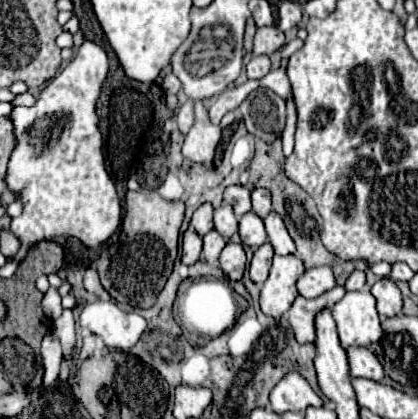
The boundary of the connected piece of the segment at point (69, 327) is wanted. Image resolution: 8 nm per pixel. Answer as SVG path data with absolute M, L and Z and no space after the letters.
M64 310L62 316L58 320L54 320L54 326L52 326L52 332L54 336L62 342L62 348L64 348L64 356L74 360L76 354L72 352L72 346L76 344L76 332L74 332L74 318L72 318L72 310Z

